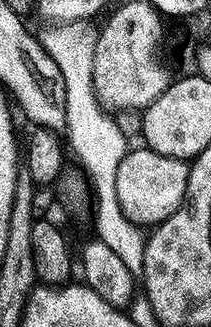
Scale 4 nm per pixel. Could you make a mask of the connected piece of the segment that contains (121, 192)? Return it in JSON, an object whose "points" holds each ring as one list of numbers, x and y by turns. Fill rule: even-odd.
{"points":[[145,147,131,148,120,163,120,171,116,171,116,199,120,199,120,211,124,211,133,225,159,225,182,206,188,191,189,175,190,165,181,157,160,155]]}

